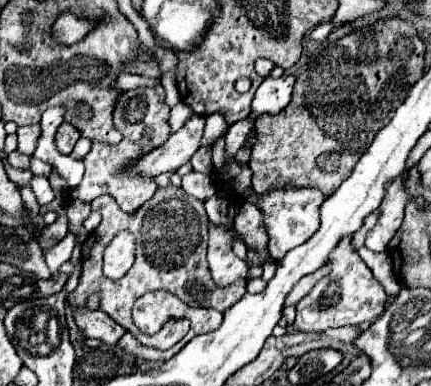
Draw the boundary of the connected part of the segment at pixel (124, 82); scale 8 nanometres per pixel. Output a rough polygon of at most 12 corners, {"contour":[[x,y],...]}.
{"contour":[[119,74],[109,88],[130,90],[139,86],[153,87],[160,80],[136,74]]}

